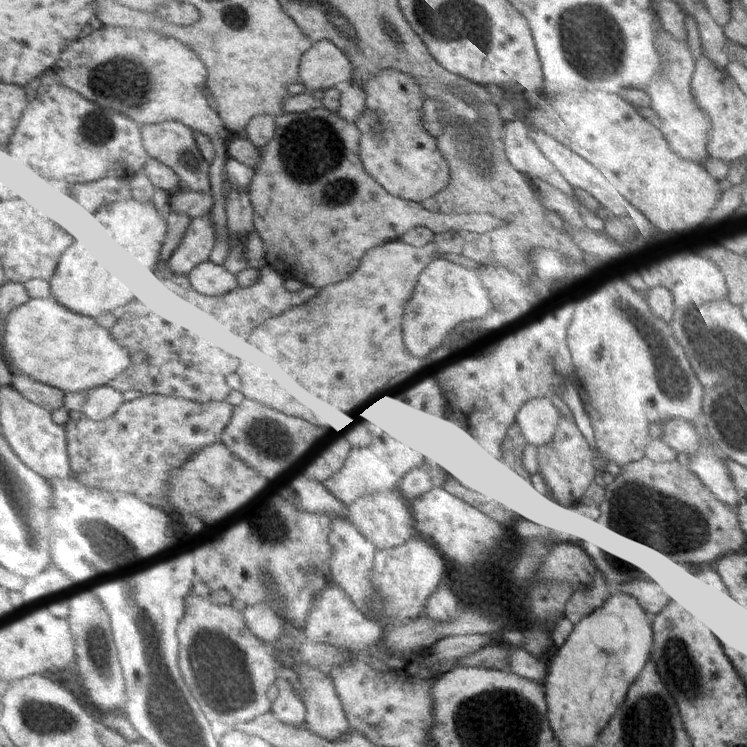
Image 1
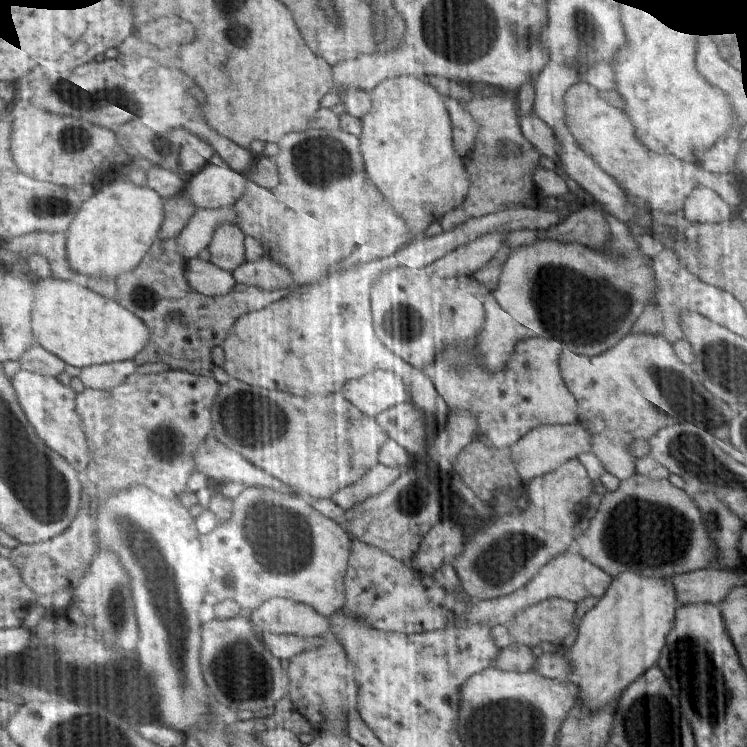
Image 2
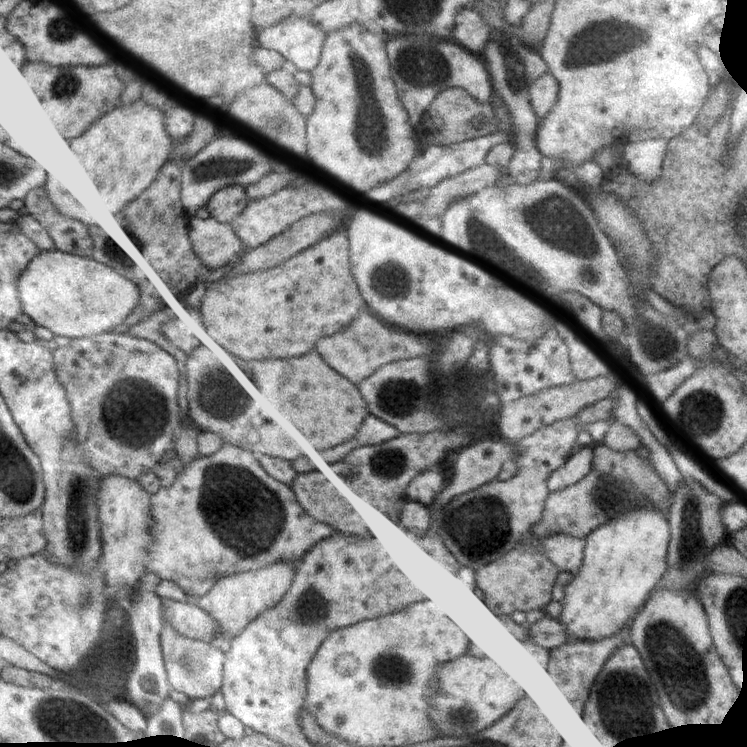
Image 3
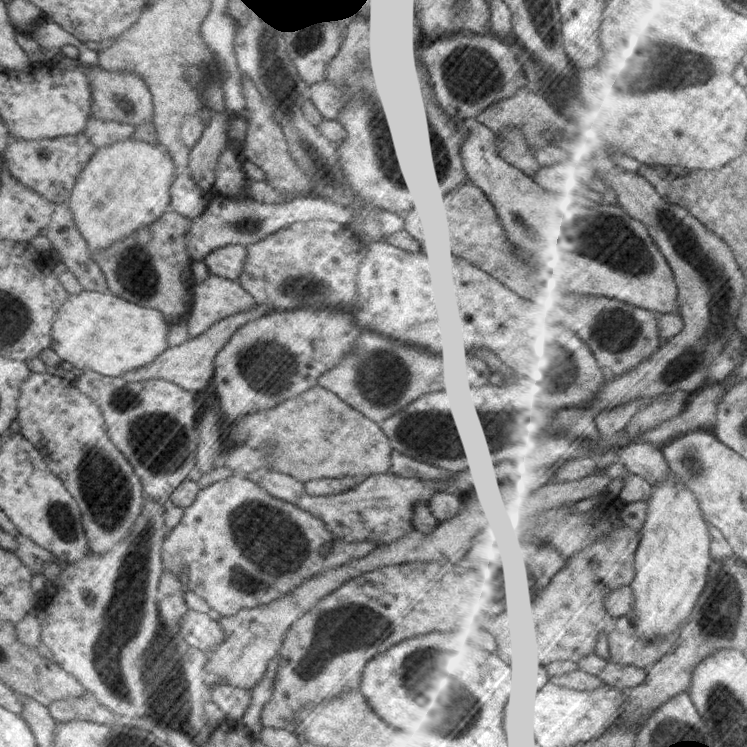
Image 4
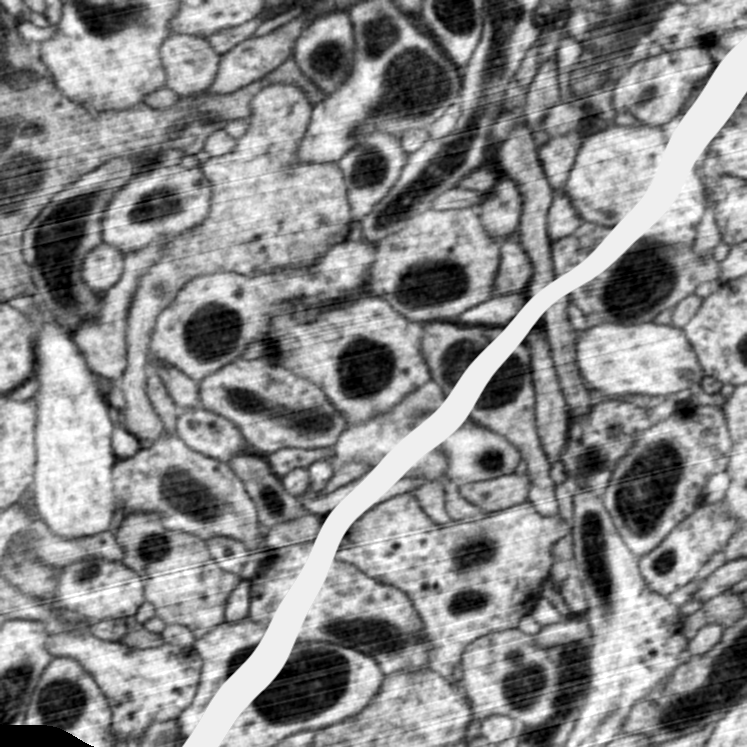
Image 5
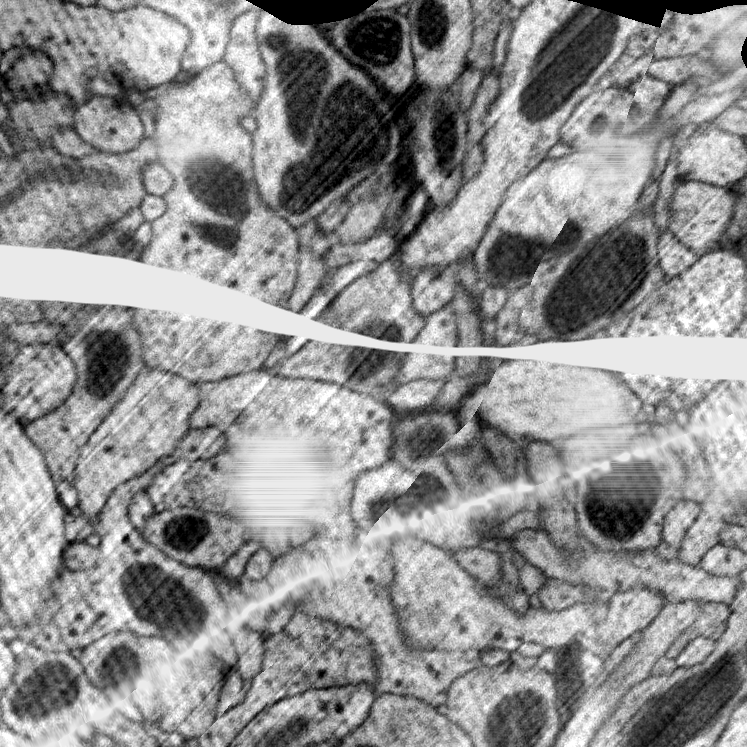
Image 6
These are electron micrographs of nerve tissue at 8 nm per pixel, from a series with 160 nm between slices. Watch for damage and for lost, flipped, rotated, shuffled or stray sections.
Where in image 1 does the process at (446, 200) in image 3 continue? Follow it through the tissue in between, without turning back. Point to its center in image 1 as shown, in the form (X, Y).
(331, 354)

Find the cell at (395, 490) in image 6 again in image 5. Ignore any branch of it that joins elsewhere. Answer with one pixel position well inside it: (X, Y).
(476, 455)

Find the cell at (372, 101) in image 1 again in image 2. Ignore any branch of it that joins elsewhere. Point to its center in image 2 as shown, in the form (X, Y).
(407, 149)

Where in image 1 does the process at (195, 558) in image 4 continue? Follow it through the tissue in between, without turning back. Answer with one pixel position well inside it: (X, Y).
(264, 550)

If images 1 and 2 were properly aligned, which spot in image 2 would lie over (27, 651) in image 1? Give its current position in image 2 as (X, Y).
(43, 662)

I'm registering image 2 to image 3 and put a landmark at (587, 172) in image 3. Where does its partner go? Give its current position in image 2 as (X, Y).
(638, 199)

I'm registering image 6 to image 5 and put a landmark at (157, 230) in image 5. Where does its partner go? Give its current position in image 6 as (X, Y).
(101, 344)

